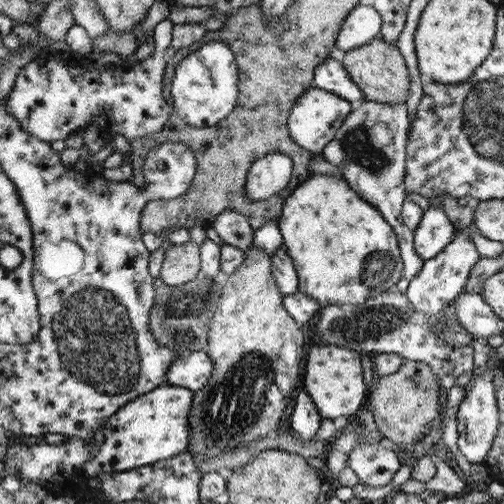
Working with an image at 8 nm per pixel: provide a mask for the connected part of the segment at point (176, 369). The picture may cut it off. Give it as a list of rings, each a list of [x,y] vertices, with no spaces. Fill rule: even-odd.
[[[196,351],[188,356],[178,356],[171,364],[167,372],[167,383],[182,385],[192,391],[200,391],[208,384],[212,372],[214,372],[214,361],[209,353]]]

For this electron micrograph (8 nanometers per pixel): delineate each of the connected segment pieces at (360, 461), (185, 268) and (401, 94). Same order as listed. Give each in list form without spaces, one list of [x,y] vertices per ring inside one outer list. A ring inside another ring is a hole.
[[[386,442],[355,445],[347,462],[359,476],[358,483],[375,487],[390,483],[401,465],[398,451],[389,449]]]
[[[193,241],[174,245],[164,254],[159,277],[170,286],[180,286],[201,275],[200,246]]]
[[[382,38],[372,39],[362,47],[346,51],[343,64],[351,75],[351,79],[362,89],[366,101],[382,104],[399,104],[407,102],[408,92],[411,92],[408,69],[404,64],[403,54],[398,52],[398,47],[392,46]]]

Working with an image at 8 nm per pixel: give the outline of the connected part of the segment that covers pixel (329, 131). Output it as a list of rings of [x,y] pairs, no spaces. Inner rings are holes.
[[[314,86],[304,91],[302,96],[295,100],[287,118],[287,127],[296,144],[316,154],[335,138],[336,131],[346,122],[350,112],[352,112],[352,106],[350,102],[344,100],[344,97]]]

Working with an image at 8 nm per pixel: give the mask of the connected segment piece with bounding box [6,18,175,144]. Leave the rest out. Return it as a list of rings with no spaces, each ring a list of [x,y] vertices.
[[[168,18],[155,25],[153,38],[155,39],[155,51],[147,59],[136,63],[138,72],[134,72],[134,82],[124,82],[124,72],[112,69],[96,69],[96,72],[80,72],[78,64],[77,70],[72,66],[52,66],[52,54],[40,52],[35,59],[29,61],[17,74],[14,86],[8,94],[6,105],[18,119],[27,132],[32,136],[39,137],[49,143],[54,140],[66,140],[74,133],[83,133],[86,124],[96,124],[103,140],[106,142],[116,134],[124,134],[129,144],[131,140],[143,138],[148,140],[151,136],[159,134],[168,123],[168,116],[172,114],[174,106],[168,106],[167,100],[162,98],[162,76],[164,68],[167,68],[164,60],[164,52],[171,44],[173,28],[175,24]]]

